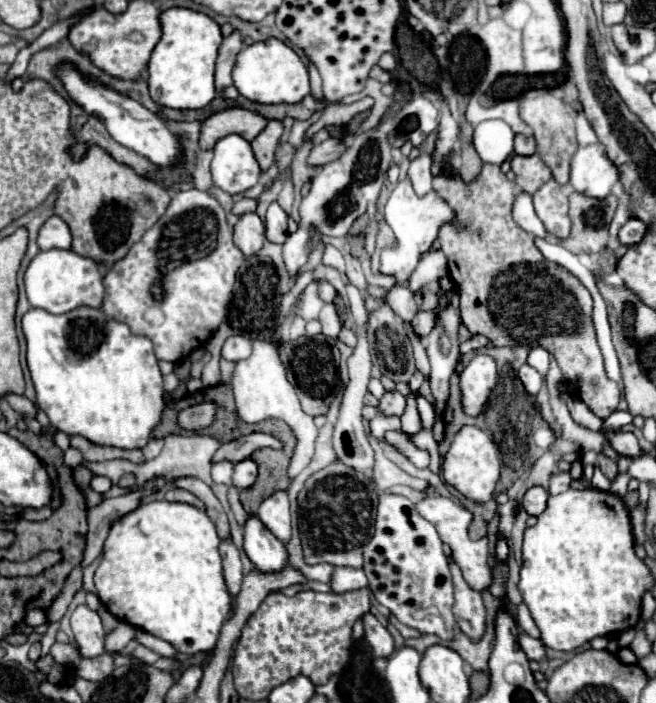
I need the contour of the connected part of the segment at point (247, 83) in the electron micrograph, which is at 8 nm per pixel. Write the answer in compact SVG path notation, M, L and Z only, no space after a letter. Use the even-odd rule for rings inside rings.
M268 38L252 46L246 46L236 58L232 78L234 78L234 86L244 98L262 104L280 104L280 102L296 104L310 94L306 64L288 44L284 44L278 38Z

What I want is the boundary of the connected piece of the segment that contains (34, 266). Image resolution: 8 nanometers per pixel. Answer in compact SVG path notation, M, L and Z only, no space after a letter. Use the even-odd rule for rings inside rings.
M50 248L50 250L38 252L30 260L24 272L24 286L26 286L26 296L30 306L42 308L50 314L64 314L78 306L98 308L104 296L98 264L92 258L80 256L74 250L62 250L62 248Z

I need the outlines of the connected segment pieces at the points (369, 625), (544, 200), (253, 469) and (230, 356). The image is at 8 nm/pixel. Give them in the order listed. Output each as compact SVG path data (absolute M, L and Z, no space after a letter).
M366 612L362 616L362 622L364 622L366 640L368 640L370 648L372 648L372 654L378 656L378 658L388 658L394 652L394 640L392 640L390 632L370 612Z
M550 178L546 184L542 184L534 194L534 208L538 218L542 220L544 228L564 240L570 234L570 216L568 216L568 194L566 190L554 180Z
M246 458L242 462L238 462L234 466L234 476L232 476L232 484L238 486L238 488L248 488L254 484L258 476L258 464L252 460L252 458Z
M230 336L222 346L222 358L230 362L238 362L242 358L248 358L252 350L252 342L244 336Z

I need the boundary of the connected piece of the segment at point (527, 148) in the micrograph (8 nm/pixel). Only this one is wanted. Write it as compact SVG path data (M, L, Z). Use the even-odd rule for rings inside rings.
M516 134L516 140L514 140L514 154L532 156L534 152L536 152L536 140L534 140L532 136Z

